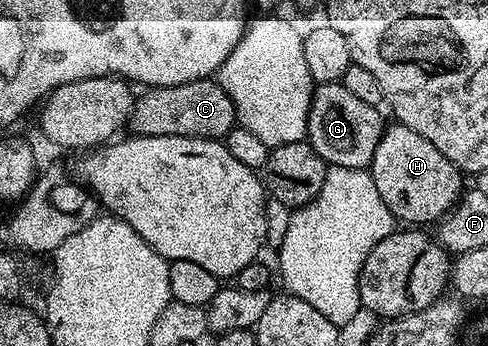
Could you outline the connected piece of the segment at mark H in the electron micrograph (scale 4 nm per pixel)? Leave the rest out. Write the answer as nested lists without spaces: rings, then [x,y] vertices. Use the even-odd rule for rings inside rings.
[[[399,123],[385,128],[374,151],[370,172],[374,187],[378,187],[378,195],[382,195],[382,203],[390,207],[397,222],[412,227],[427,226],[427,221],[439,222],[462,196],[460,169],[454,167],[454,163],[450,163],[450,159],[446,159],[434,143],[422,139],[418,131],[410,131],[410,127]]]

